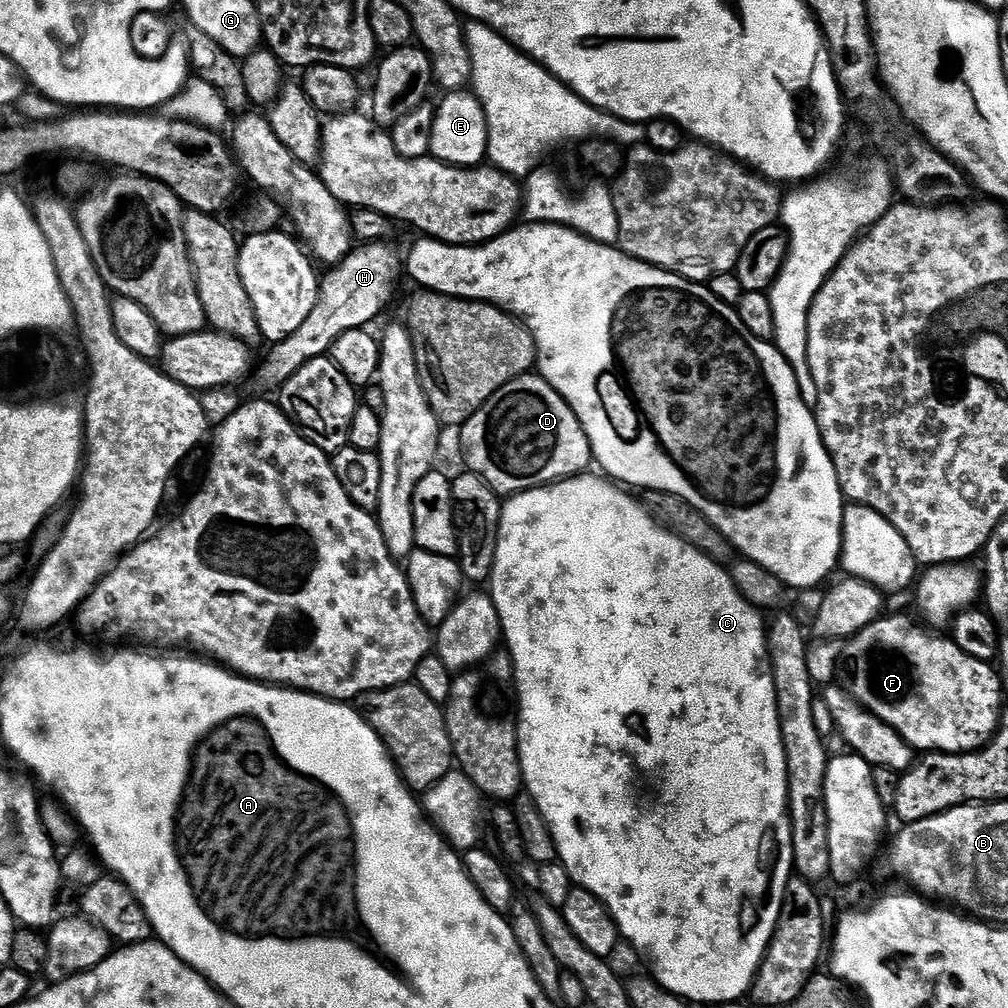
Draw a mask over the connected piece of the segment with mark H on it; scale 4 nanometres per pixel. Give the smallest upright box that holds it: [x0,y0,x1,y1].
[264,242,402,386]

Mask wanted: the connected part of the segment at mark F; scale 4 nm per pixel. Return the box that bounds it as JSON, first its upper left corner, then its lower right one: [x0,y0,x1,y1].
[836,615,1000,754]

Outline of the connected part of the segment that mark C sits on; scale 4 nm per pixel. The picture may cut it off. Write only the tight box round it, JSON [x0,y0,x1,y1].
[490,475,794,1005]

